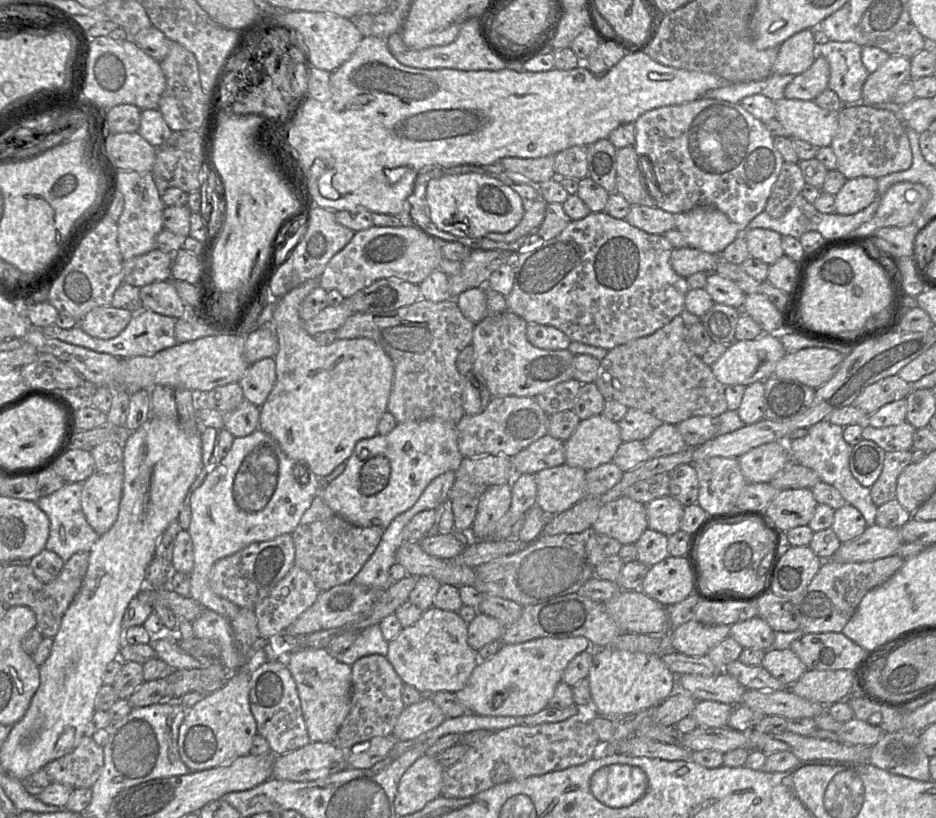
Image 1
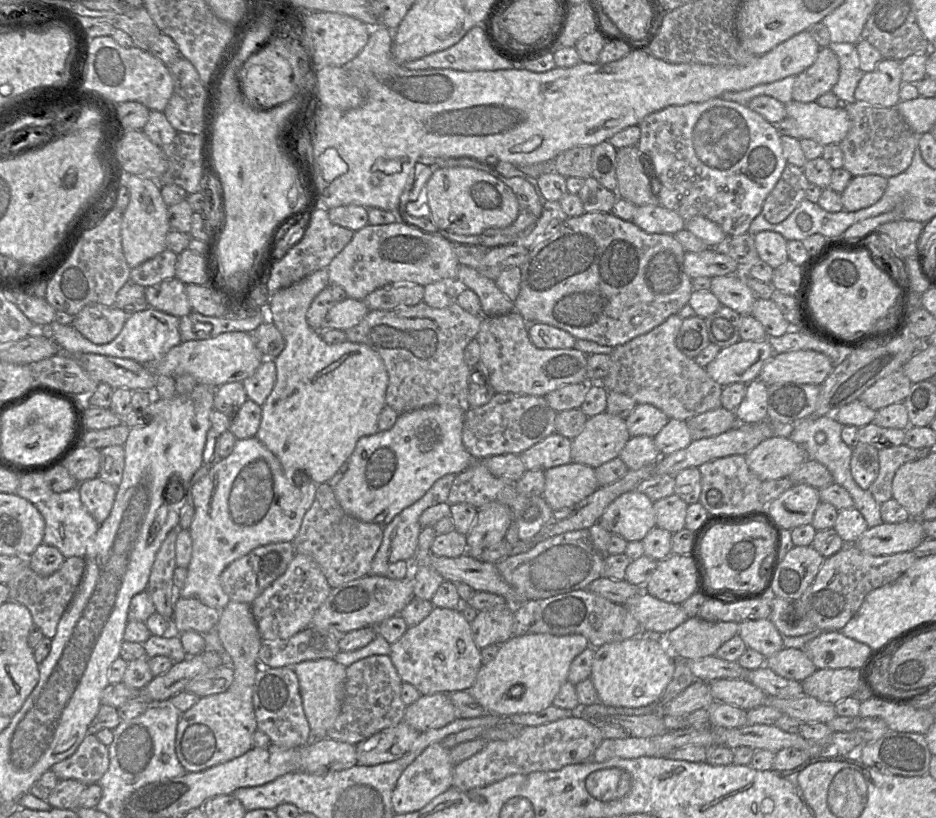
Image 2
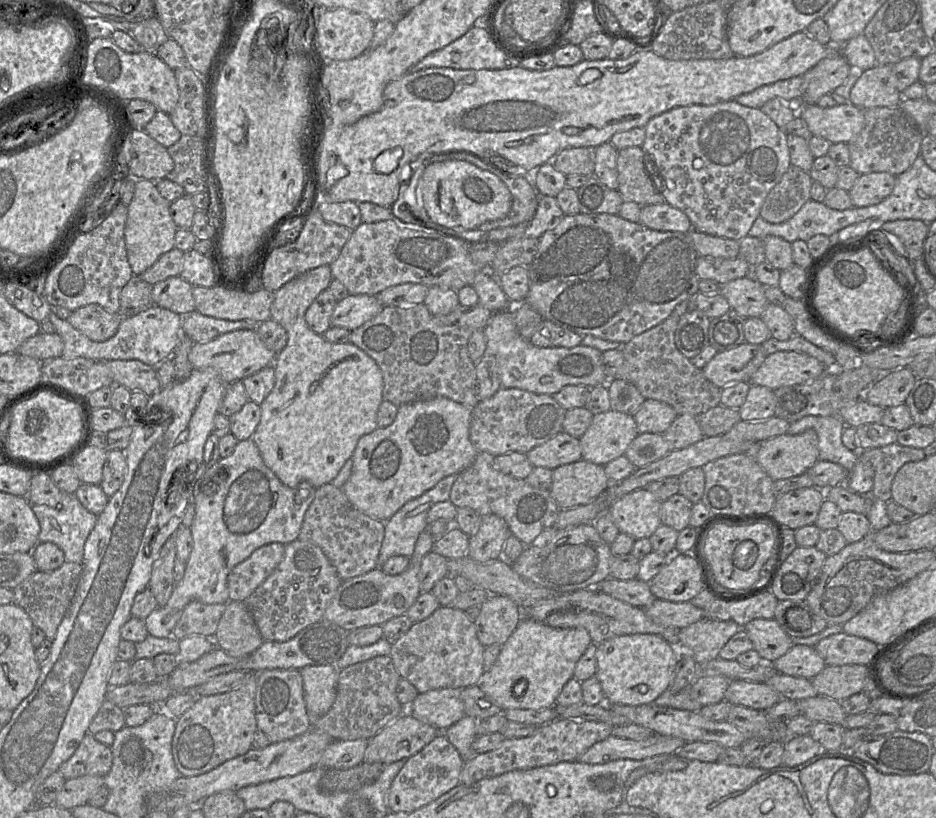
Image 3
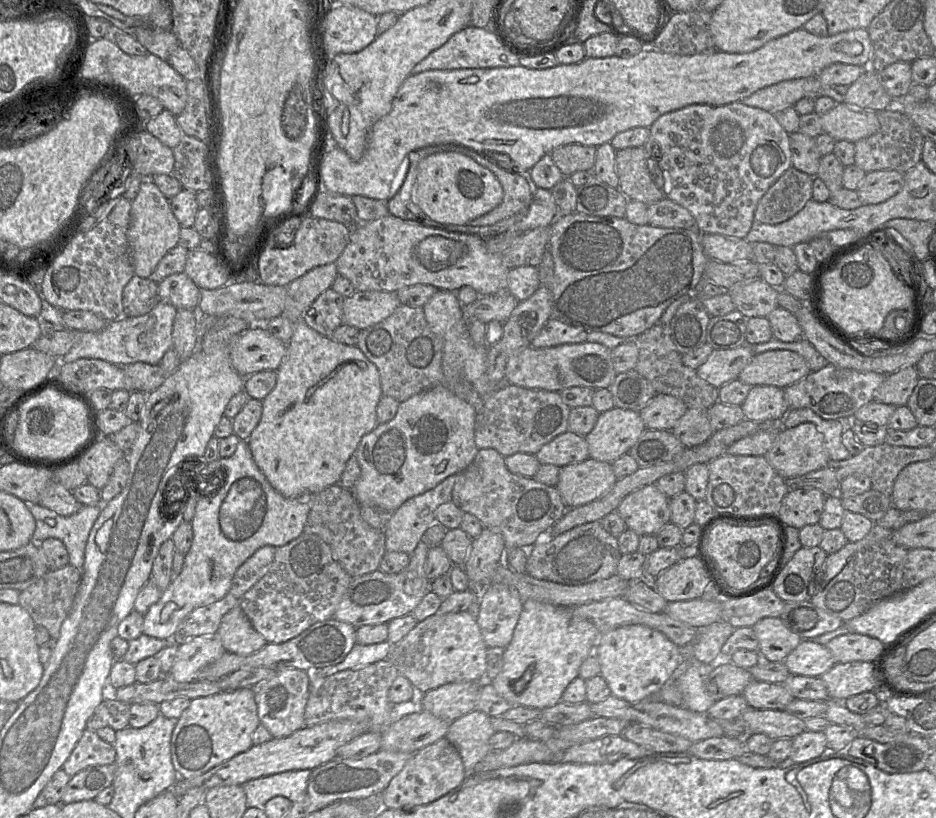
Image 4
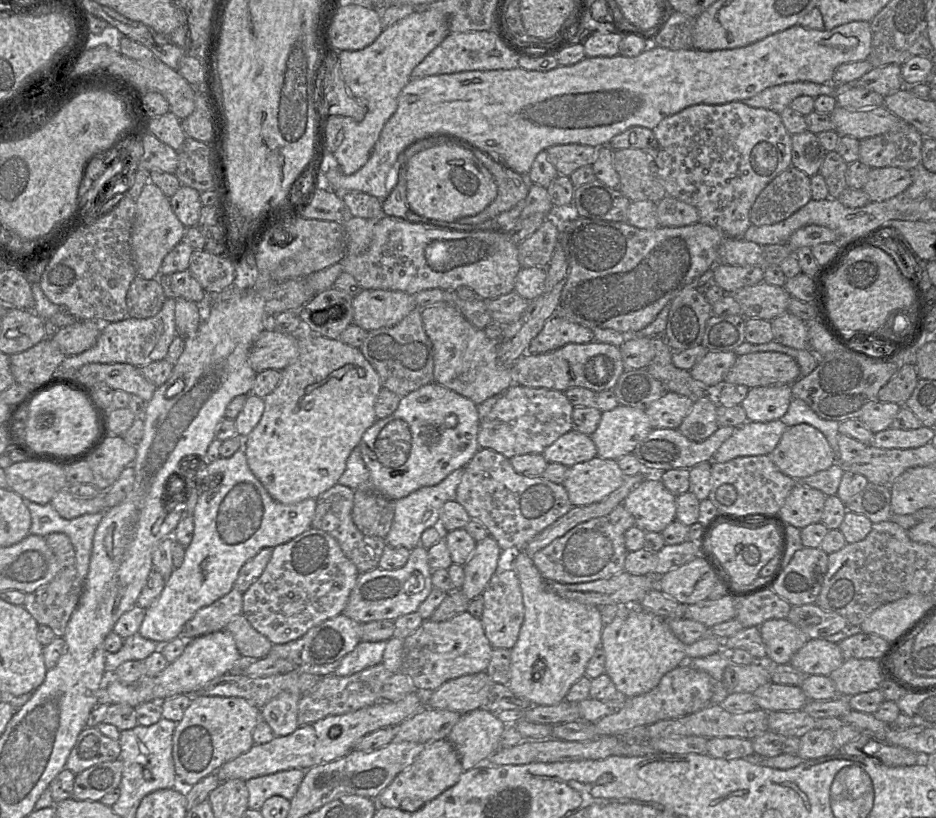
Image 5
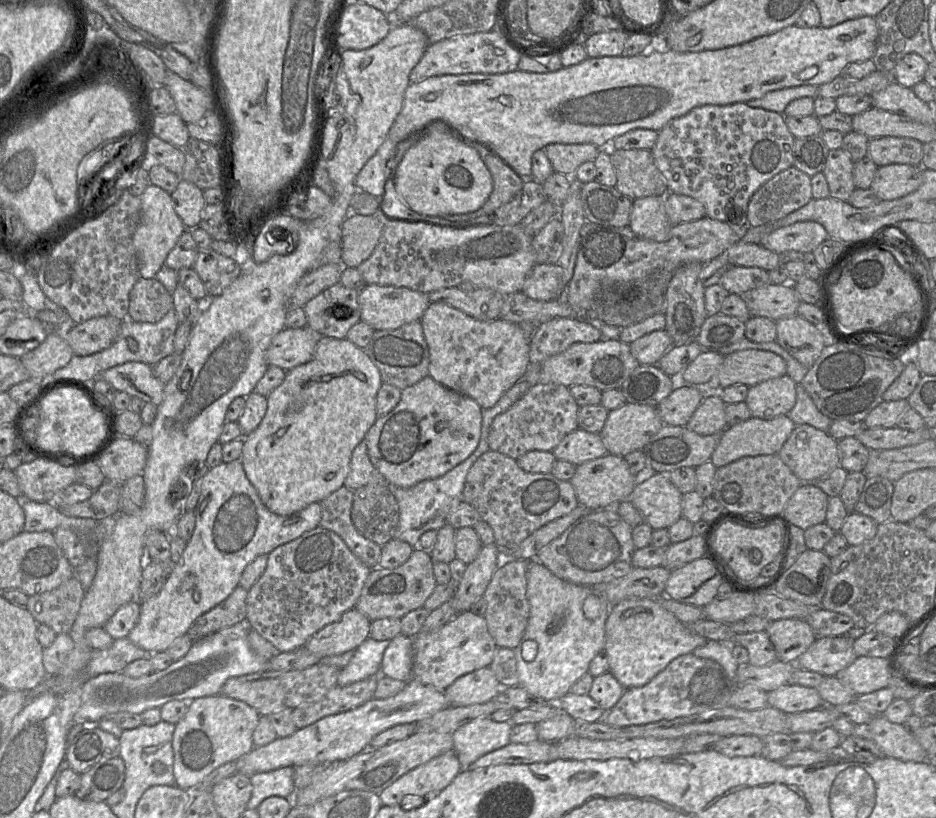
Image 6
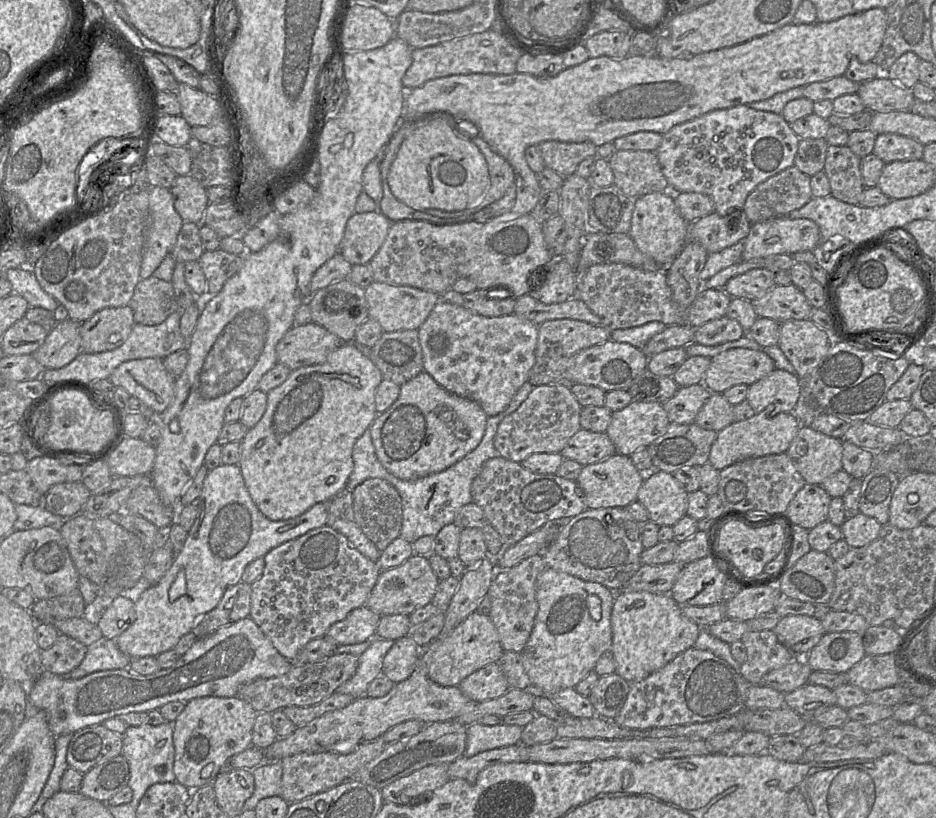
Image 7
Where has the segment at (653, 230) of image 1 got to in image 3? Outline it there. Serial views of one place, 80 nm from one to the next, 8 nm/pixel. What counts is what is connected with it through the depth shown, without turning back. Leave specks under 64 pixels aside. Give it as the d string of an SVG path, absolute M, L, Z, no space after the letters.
M666 202L642 206L639 223L657 231L688 233L693 229L688 216Z

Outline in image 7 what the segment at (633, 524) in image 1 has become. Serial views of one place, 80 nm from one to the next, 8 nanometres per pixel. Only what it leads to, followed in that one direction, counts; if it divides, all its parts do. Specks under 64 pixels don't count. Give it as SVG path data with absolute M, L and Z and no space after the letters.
M656 471L644 474L637 501L649 512L650 521L658 526L672 526L687 515L688 492L673 473Z

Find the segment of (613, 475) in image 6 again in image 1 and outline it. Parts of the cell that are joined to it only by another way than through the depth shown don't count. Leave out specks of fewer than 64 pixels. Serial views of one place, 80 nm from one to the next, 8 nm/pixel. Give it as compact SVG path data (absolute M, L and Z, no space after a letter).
M564 463L536 473L536 505L548 516L568 510L586 496L586 472Z

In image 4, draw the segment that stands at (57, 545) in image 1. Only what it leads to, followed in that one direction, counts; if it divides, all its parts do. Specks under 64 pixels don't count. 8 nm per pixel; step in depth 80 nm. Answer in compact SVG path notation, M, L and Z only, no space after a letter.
M27 504L36 524L32 541L40 543L47 538L61 540L68 551L69 564L82 570L89 534L100 516L102 504L96 506L83 505L70 516L61 516L40 504Z

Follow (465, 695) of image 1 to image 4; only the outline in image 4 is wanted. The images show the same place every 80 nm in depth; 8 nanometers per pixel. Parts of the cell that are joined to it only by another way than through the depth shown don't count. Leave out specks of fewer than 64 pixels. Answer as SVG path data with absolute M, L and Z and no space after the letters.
M524 600L512 640L504 651L502 669L490 682L514 706L539 710L554 706L566 687L579 677L581 664L599 636L590 621L573 614L572 607Z

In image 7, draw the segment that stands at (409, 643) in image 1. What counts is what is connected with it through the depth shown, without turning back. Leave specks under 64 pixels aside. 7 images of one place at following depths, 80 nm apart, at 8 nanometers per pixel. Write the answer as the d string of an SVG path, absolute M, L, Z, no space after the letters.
M477 611L468 615L448 635L439 635L427 646L421 648L428 677L444 687L458 686L474 671L497 662L503 652L499 635L489 615L480 614Z

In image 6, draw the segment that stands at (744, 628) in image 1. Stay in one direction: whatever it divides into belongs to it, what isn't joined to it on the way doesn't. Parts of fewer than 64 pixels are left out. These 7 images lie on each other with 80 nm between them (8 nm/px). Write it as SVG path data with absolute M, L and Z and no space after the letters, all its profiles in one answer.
M798 618L772 621L766 632L776 651L777 660L784 663L796 663L817 638L805 619Z

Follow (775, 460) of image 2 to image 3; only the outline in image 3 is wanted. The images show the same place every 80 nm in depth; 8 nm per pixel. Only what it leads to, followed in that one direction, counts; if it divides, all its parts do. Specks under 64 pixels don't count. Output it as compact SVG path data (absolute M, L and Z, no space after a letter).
M812 428L795 435L785 433L760 442L754 457L772 480L786 479L804 474L819 460L818 443L818 434Z

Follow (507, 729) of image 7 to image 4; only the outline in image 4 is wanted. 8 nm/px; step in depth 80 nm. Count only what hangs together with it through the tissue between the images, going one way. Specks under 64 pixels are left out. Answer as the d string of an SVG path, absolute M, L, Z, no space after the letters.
M479 710L450 723L445 737L459 751L466 776L490 752L489 739L494 733L491 717Z

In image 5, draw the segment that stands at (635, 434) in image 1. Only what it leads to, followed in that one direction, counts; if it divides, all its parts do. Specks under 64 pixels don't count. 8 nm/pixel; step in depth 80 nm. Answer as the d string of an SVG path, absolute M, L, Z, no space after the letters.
M666 391L662 397L650 404L645 412L653 428L678 429L694 403L695 401L687 396Z

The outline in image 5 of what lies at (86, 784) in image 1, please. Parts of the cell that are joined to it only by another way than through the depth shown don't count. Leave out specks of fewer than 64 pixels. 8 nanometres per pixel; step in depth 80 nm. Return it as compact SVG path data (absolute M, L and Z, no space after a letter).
M85 727L79 734L65 768L75 775L102 762L119 759L119 742L103 735L96 727Z

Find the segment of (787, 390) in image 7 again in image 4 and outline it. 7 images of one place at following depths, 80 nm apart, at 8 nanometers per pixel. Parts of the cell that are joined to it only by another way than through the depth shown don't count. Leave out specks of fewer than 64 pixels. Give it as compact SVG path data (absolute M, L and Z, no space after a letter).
M755 385L741 405L745 418L751 421L781 421L789 411L784 388Z

